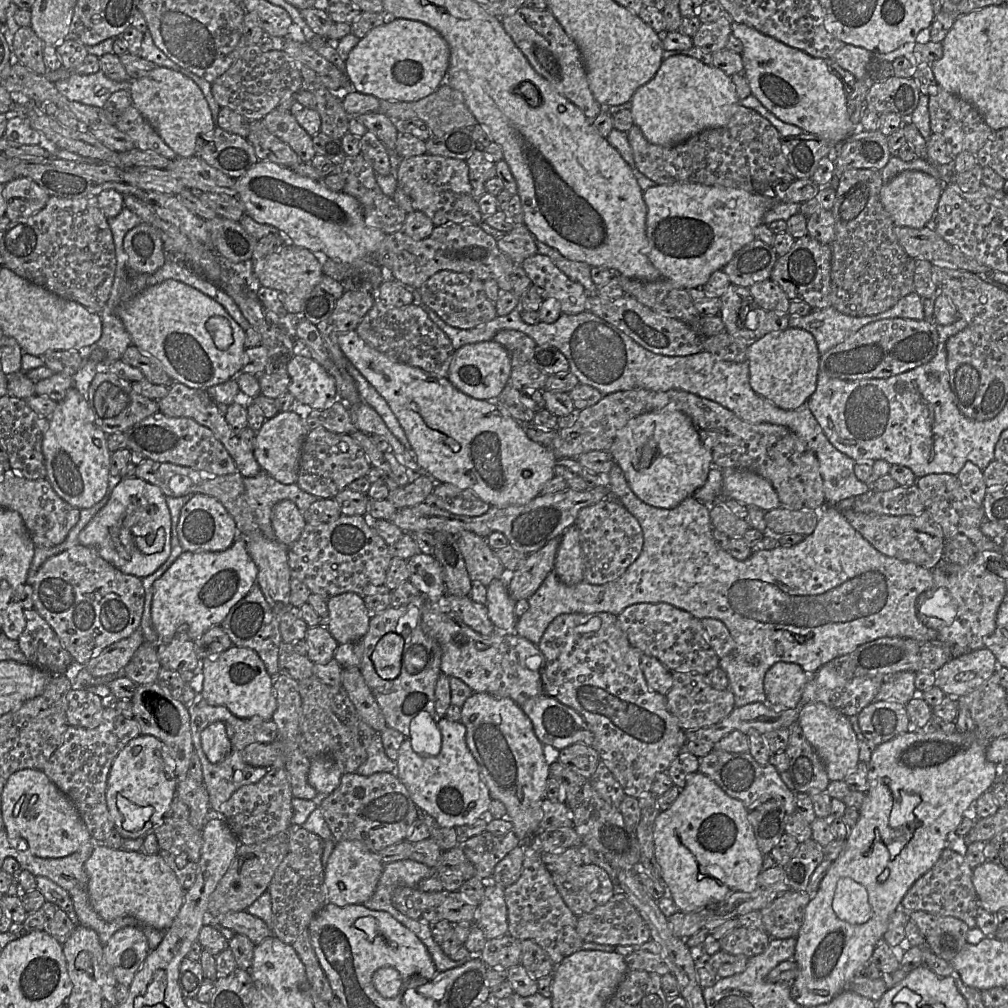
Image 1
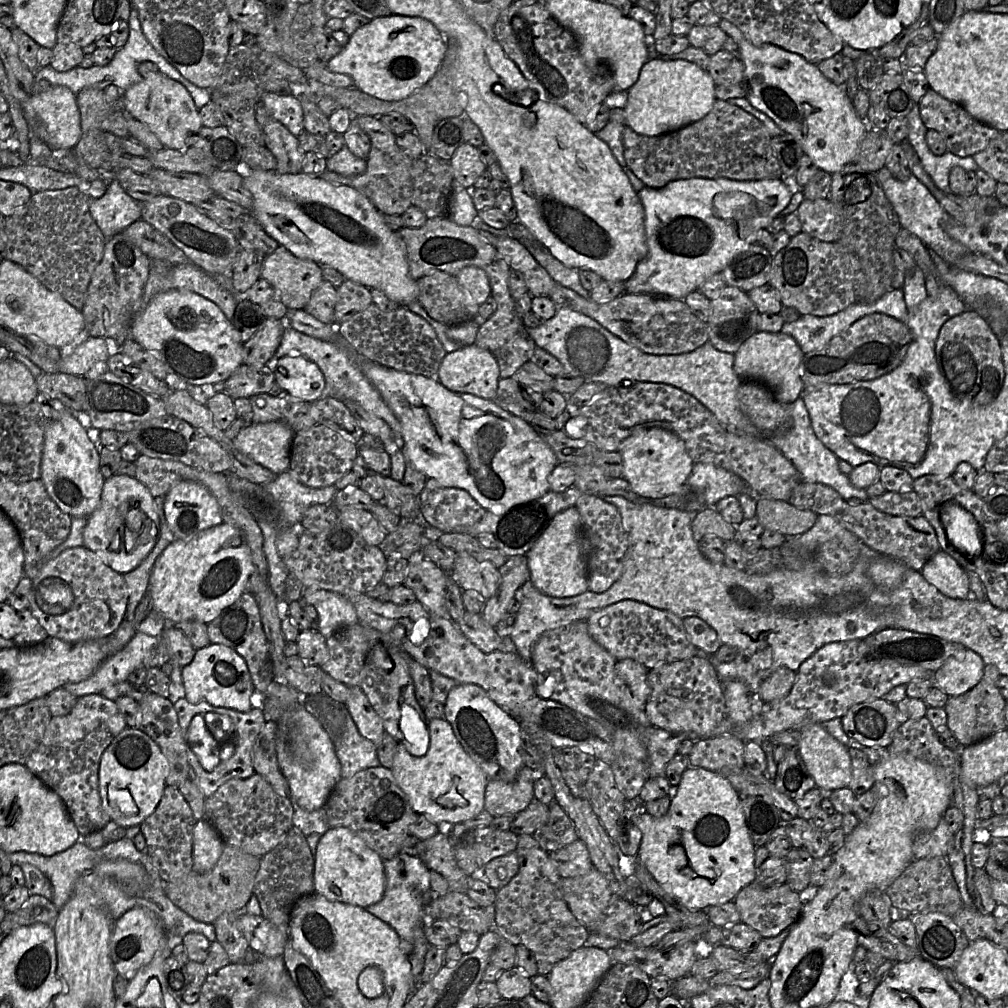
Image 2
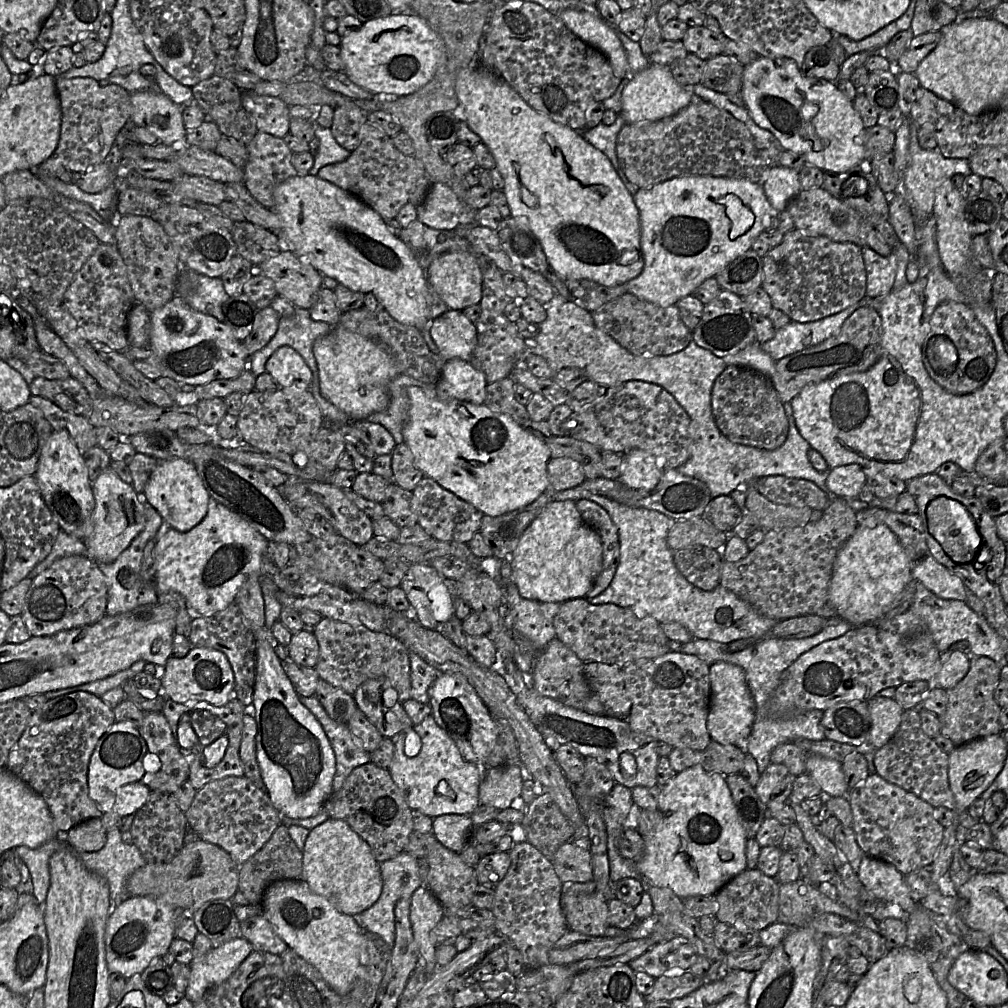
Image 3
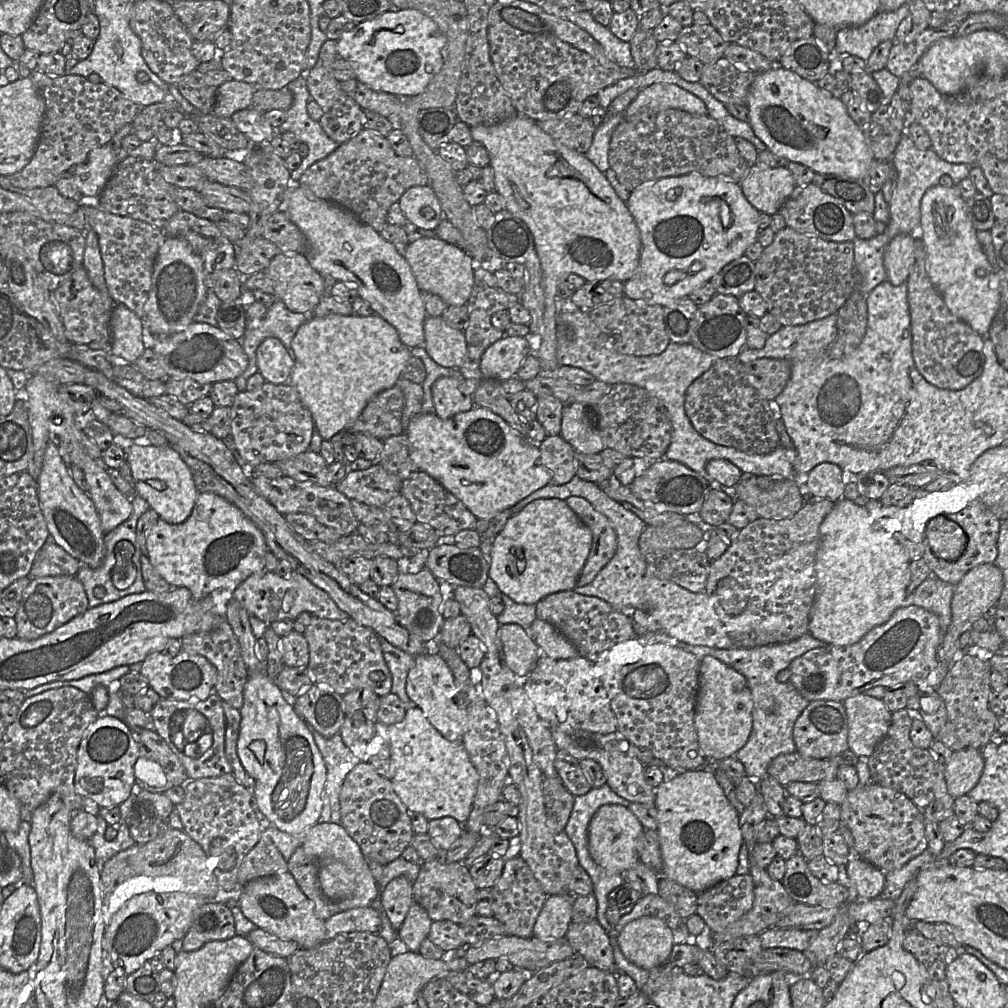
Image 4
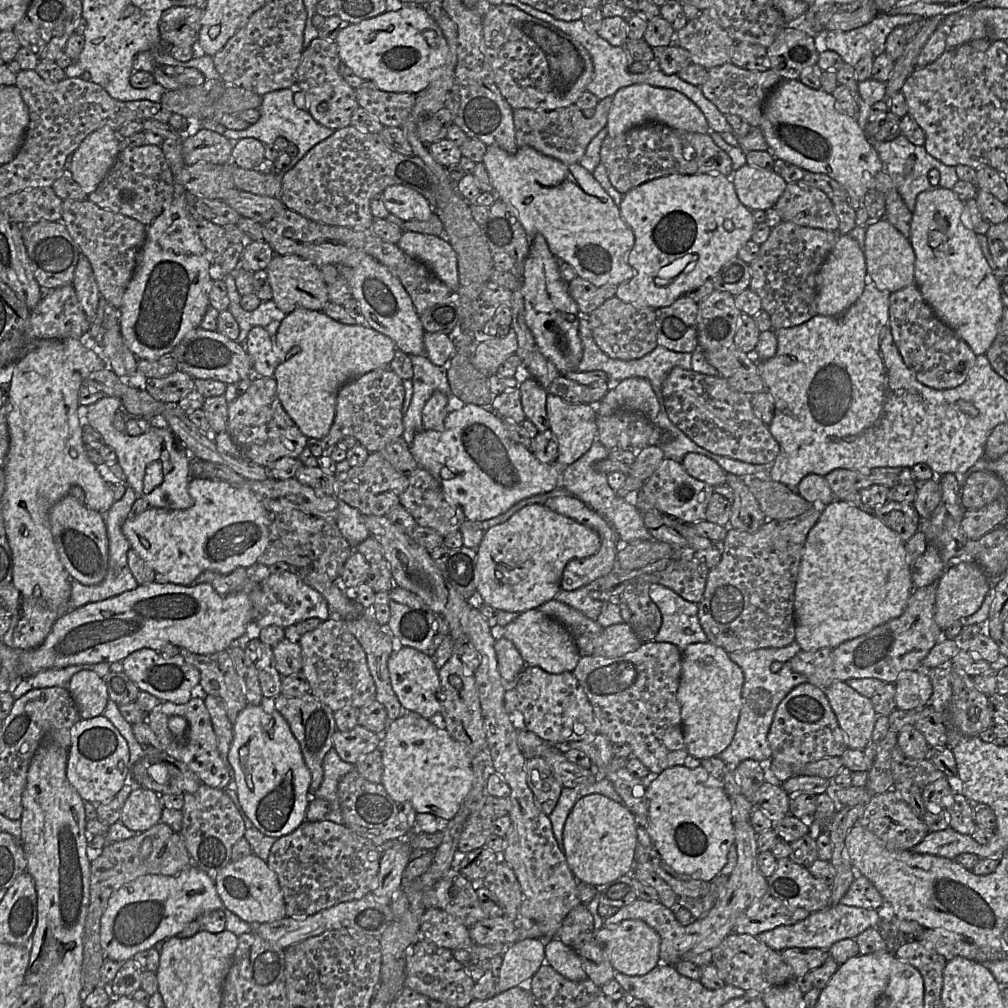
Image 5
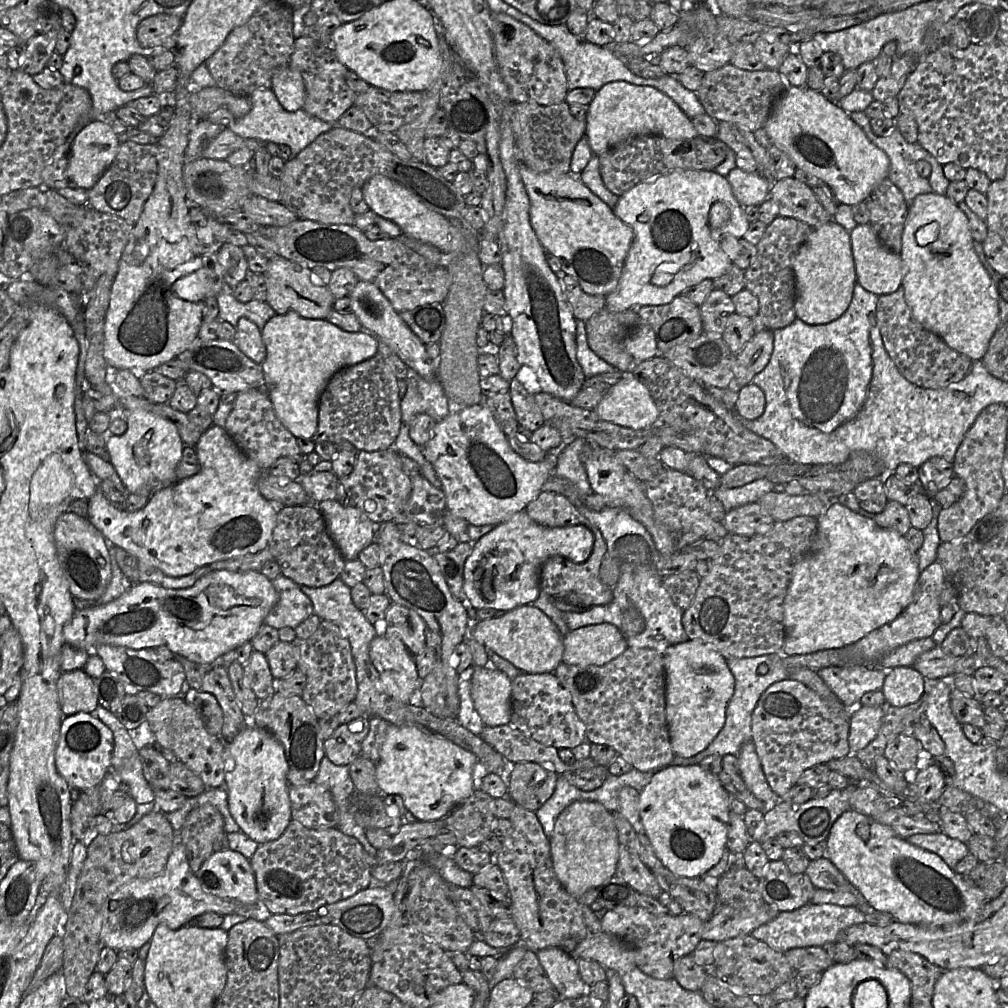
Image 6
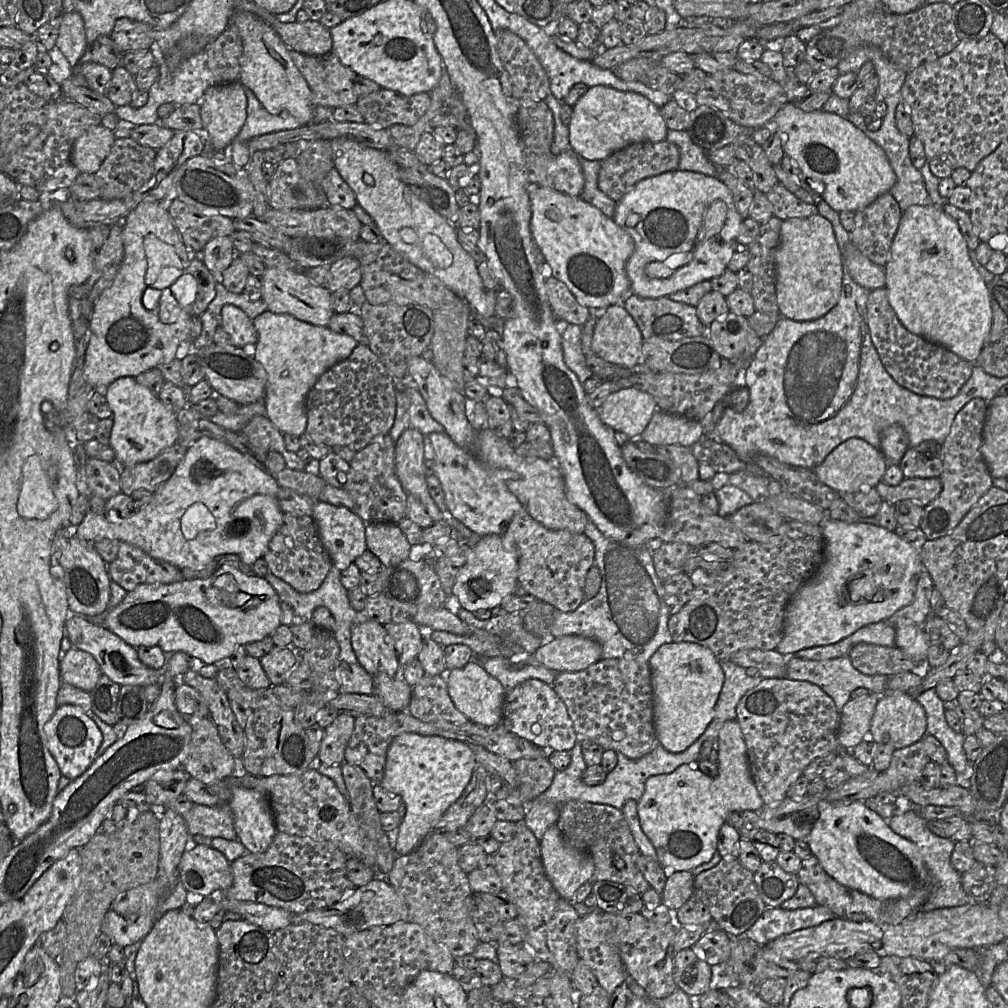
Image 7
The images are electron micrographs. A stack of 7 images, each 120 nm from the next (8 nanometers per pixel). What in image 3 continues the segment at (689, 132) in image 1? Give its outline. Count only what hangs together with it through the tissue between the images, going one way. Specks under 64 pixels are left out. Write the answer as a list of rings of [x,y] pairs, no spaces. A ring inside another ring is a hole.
[[[650,63],[645,69],[629,76],[622,93],[620,115],[627,124],[655,122],[673,116],[691,102],[693,93],[689,87],[675,80],[669,66]]]

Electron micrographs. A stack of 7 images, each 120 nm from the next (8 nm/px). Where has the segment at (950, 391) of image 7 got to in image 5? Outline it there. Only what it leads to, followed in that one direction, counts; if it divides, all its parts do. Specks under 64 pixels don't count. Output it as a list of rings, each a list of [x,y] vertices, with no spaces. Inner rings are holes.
[[[915,283],[890,294],[889,321],[899,353],[920,383],[944,390],[958,387],[965,382],[977,356],[952,328],[935,315]]]

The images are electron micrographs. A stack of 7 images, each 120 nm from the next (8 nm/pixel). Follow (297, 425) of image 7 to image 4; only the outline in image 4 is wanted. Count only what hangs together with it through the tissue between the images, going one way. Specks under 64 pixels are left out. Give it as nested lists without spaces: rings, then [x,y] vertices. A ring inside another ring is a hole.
[[[379,315],[310,316],[298,328],[291,349],[294,367],[288,385],[297,390],[312,415],[315,431],[325,441],[347,430],[371,398],[395,386],[412,356],[397,330]]]

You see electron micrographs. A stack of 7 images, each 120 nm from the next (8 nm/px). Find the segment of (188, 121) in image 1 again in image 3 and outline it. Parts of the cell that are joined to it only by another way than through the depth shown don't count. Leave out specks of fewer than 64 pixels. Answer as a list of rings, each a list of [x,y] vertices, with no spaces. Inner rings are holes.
[[[157,87],[130,94],[130,121],[155,135],[159,142],[179,147],[184,144],[187,130],[183,123],[183,108]]]

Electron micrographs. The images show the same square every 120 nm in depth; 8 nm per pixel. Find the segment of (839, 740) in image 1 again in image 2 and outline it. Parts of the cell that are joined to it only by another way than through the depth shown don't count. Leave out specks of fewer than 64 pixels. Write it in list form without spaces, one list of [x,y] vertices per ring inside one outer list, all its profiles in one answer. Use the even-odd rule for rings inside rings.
[[[820,723],[807,724],[800,730],[800,735],[798,752],[817,788],[830,793],[848,787],[851,779],[849,748],[830,735]]]

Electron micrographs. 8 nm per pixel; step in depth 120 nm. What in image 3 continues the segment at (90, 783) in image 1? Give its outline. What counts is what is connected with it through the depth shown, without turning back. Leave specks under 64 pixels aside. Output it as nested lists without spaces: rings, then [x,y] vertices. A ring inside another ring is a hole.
[[[83,691],[71,692],[51,698],[33,711],[19,741],[10,751],[5,768],[44,799],[51,812],[54,828],[59,834],[66,834],[77,824],[91,818],[101,818],[103,815],[89,796],[88,766],[98,740],[115,722],[113,709],[100,697]]]

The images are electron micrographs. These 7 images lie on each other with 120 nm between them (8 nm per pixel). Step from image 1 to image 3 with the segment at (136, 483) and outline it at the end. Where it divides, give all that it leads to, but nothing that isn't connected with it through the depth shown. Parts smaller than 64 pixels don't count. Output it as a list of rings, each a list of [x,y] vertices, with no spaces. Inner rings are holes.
[[[107,468],[96,478],[92,489],[95,499],[93,531],[85,544],[89,557],[99,564],[107,564],[115,561],[144,530],[146,515],[133,486],[123,482],[111,468]]]

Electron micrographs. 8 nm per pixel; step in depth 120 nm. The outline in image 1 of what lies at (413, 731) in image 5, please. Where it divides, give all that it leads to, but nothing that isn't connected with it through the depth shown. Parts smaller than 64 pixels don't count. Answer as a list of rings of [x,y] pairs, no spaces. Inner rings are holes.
[[[446,718],[438,721],[442,734],[442,748],[437,755],[427,756],[416,753],[408,738],[402,743],[396,760],[396,776],[406,787],[412,801],[420,812],[432,816],[442,827],[455,828],[465,824],[472,824],[478,818],[487,816],[492,800],[489,789],[483,781],[479,765],[466,743],[466,727],[461,722]]]

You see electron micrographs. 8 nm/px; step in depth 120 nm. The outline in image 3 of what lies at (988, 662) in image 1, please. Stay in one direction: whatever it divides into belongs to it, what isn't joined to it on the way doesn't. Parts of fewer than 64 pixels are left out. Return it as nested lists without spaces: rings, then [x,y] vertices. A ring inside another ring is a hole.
[[[958,650],[941,654],[941,669],[934,680],[928,681],[930,688],[939,687],[948,690],[955,687],[968,673],[970,659],[971,656]]]

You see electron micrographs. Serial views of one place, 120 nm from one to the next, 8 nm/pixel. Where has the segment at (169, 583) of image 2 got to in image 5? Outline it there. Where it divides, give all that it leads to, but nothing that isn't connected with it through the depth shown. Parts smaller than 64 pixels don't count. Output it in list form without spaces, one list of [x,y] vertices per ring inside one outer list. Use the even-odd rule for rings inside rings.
[[[191,478],[188,485],[188,492],[192,498],[192,505],[185,510],[169,510],[150,507],[135,517],[129,516],[122,526],[122,531],[129,541],[131,549],[136,551],[144,562],[157,573],[157,575],[160,575],[169,583],[182,586],[192,585],[196,578],[204,571],[214,571],[224,575],[233,572],[237,568],[248,568],[254,566],[257,563],[258,558],[271,542],[271,523],[273,521],[273,514],[264,506],[254,493],[246,489],[235,487],[226,481],[208,478]]]

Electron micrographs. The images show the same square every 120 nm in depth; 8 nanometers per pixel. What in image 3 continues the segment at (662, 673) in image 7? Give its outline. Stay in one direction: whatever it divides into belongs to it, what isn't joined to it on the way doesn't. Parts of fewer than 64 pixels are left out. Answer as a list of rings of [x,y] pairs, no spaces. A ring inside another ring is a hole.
[[[718,661],[709,666],[710,708],[707,729],[712,741],[742,747],[746,744],[755,720],[755,703],[744,670],[735,664]]]

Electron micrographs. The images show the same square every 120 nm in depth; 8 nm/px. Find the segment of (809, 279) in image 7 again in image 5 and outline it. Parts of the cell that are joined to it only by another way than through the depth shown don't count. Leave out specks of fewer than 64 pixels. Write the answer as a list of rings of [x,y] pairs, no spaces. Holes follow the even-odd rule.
[[[839,235],[837,241],[816,276],[817,315],[839,316],[862,295],[865,285],[872,283],[867,274],[863,249],[850,235]]]

